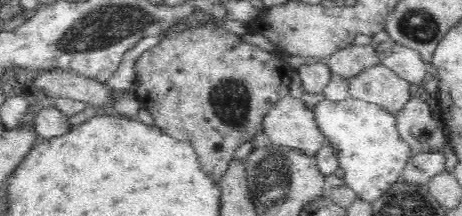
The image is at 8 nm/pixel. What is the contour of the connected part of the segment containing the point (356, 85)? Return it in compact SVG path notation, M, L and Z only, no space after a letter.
M384 65L362 70L348 80L348 97L369 101L395 114L411 100L411 86Z

